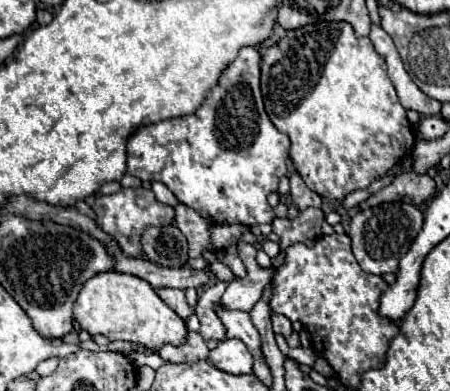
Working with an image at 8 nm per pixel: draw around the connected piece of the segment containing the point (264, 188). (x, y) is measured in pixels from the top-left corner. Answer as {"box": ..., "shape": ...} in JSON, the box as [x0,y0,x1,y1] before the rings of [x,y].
{"box":[127,49,289,227],"shape":[[[241,49],[237,59],[213,87],[207,101],[193,115],[167,119],[137,129],[137,133],[133,133],[133,137],[127,141],[127,173],[141,181],[165,183],[181,203],[193,207],[211,223],[243,223],[247,227],[271,223],[275,213],[267,203],[267,197],[269,193],[277,191],[279,179],[287,173],[289,137],[275,129],[265,113],[259,89],[259,61],[261,55],[257,49]]]}

